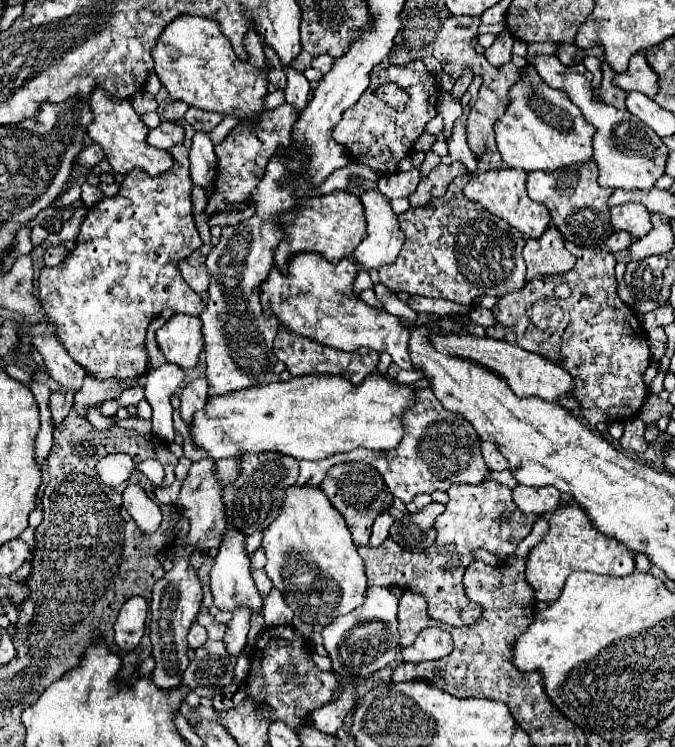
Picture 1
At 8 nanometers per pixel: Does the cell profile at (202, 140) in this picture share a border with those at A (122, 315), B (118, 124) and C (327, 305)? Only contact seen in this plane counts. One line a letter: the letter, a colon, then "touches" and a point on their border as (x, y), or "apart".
A: touches (188, 168)
B: apart
C: apart

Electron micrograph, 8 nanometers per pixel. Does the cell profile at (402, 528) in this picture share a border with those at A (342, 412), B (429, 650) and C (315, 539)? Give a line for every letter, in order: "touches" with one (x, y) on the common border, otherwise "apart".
A: apart
B: apart
C: apart

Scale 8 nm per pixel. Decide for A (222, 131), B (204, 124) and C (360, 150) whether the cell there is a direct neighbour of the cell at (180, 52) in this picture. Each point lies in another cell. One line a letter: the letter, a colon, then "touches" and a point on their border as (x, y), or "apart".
A: touches (232, 117)
B: touches (206, 110)
C: apart

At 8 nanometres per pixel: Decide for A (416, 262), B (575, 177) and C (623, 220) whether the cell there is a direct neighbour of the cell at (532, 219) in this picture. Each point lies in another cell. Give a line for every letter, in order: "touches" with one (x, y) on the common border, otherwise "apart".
A: touches (495, 216)
B: touches (536, 201)
C: apart

